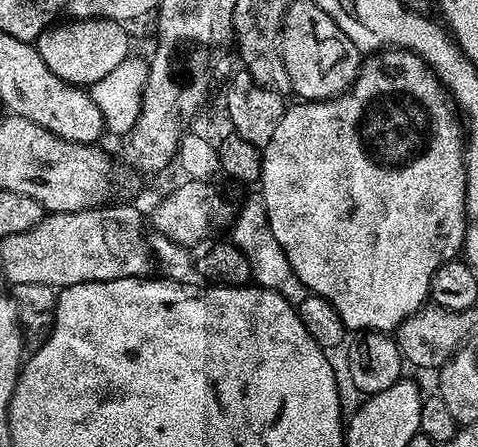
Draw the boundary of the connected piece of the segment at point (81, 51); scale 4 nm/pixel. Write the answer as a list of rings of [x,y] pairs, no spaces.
[[[111,19],[65,20],[45,28],[35,47],[47,68],[69,84],[91,86],[130,57],[126,25]]]

